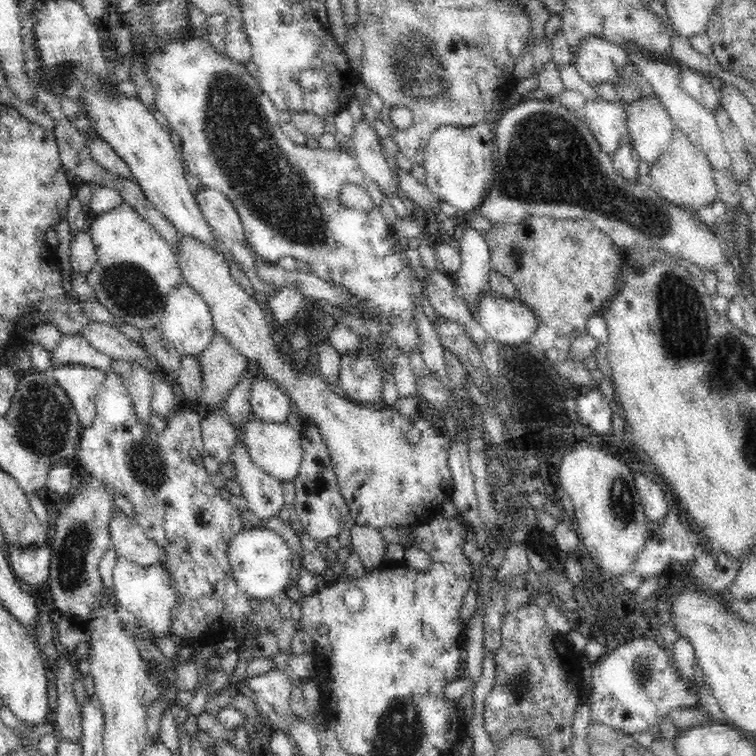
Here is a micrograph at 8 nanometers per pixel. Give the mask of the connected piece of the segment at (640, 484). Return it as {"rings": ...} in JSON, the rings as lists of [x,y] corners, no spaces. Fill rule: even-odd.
{"rings":[[[635,473],[634,482],[641,502],[644,505],[647,519],[651,522],[652,526],[656,526],[667,513],[667,500],[664,497],[664,492],[660,489],[655,476]]]}

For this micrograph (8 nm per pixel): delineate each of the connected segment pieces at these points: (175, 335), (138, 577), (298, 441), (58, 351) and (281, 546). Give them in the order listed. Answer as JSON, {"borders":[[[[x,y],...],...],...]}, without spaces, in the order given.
{"borders":[[[[185,278],[180,284],[170,290],[165,299],[164,313],[155,325],[156,332],[163,332],[167,341],[181,356],[198,356],[207,349],[212,339],[218,334],[214,327],[214,320],[208,303],[196,292]]],[[[119,555],[113,570],[113,584],[119,604],[138,618],[140,626],[147,628],[156,637],[172,634],[177,617],[175,614],[185,606],[182,605],[182,595],[177,589],[177,584],[166,568],[156,566],[140,568],[126,557]]],[[[252,416],[245,428],[245,441],[249,448],[252,461],[280,482],[293,482],[304,466],[304,453],[302,448],[302,428],[284,423],[260,422]]],[[[84,333],[63,336],[51,354],[51,361],[53,364],[86,365],[104,372],[113,365],[112,359],[96,350]]],[[[246,526],[232,538],[229,559],[240,592],[254,601],[277,601],[289,585],[290,570],[294,566],[292,551],[284,538],[262,526]]]]}

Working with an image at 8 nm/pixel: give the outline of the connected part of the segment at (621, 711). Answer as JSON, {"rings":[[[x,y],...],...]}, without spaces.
{"rings":[[[650,638],[634,639],[624,646],[619,645],[610,656],[594,664],[592,683],[590,708],[593,719],[626,735],[638,735],[647,729],[657,730],[658,723],[668,718],[668,712],[676,706],[699,706],[696,692],[684,682],[666,651],[657,645],[656,640]]]}

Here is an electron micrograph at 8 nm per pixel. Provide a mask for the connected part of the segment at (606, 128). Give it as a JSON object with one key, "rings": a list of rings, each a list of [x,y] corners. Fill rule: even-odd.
{"rings":[[[605,100],[590,101],[585,106],[585,114],[586,125],[600,150],[613,162],[616,151],[629,136],[624,106]]]}

